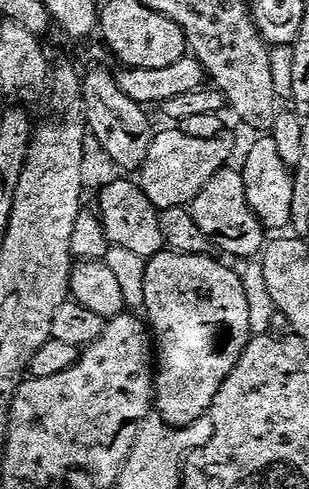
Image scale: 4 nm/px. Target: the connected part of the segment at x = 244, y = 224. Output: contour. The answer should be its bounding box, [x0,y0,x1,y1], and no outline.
[190,167,266,259]

